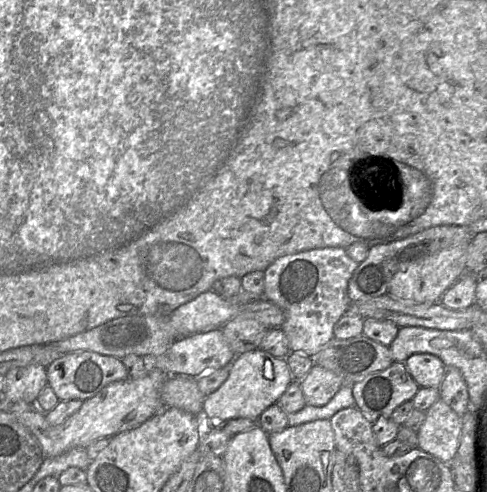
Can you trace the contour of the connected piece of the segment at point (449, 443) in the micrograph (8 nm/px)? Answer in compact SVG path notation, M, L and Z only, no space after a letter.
M440 398L426 411L426 418L417 432L418 448L442 462L450 463L458 451L461 431L461 417Z

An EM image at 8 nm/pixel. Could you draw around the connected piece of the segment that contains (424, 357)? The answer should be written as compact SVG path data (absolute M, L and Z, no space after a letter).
M429 353L413 354L405 361L405 365L422 388L439 388L446 374L443 361Z

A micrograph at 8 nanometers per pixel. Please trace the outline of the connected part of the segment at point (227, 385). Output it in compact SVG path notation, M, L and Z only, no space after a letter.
M255 349L235 357L228 378L204 399L203 416L210 421L248 418L258 421L270 405L276 403L294 380L285 358Z

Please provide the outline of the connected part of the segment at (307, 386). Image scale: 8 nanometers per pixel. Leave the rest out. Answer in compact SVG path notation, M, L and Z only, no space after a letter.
M314 364L300 380L306 405L323 406L328 403L344 384L336 373Z

